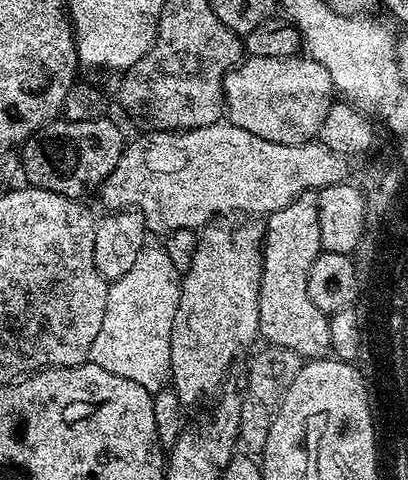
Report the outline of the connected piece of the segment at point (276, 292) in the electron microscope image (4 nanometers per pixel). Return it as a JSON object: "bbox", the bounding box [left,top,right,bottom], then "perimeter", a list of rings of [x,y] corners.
{"bbox":[258,191,332,360],"perimeter":[[[317,191],[302,192],[290,204],[286,204],[286,208],[267,215],[264,226],[264,263],[262,264],[260,303],[258,304],[259,337],[265,338],[265,343],[290,348],[290,352],[298,352],[298,356],[305,360],[325,357],[332,348],[328,327],[329,315],[323,314],[306,292],[310,264],[314,264],[314,260],[322,253],[319,238],[319,202]]]}

